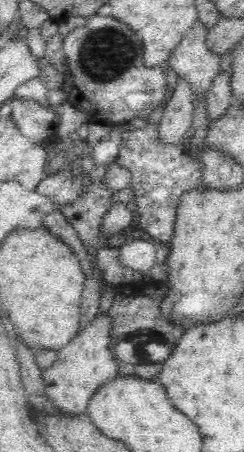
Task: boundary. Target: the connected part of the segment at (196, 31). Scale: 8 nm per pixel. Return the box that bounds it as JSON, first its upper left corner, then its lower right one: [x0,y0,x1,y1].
[168,20,220,104]

